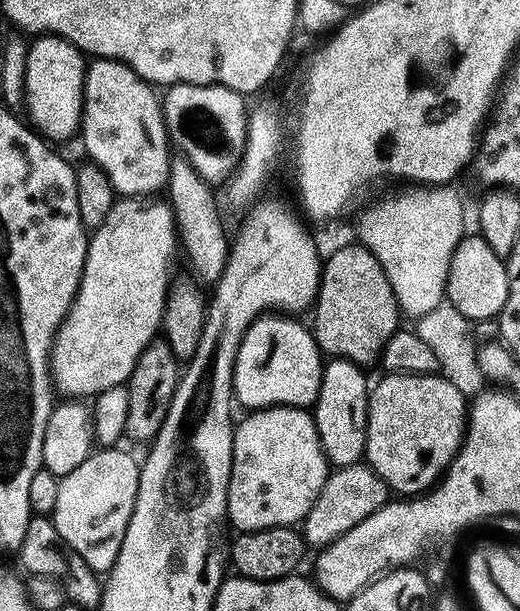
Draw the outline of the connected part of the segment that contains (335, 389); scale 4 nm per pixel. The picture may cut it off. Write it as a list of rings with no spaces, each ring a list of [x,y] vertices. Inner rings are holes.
[[[331,357],[322,368],[322,383],[318,393],[318,401],[312,407],[316,432],[320,436],[322,451],[326,454],[326,461],[331,467],[353,466],[363,461],[366,452],[366,413],[370,403],[370,390],[363,367],[347,358]]]

